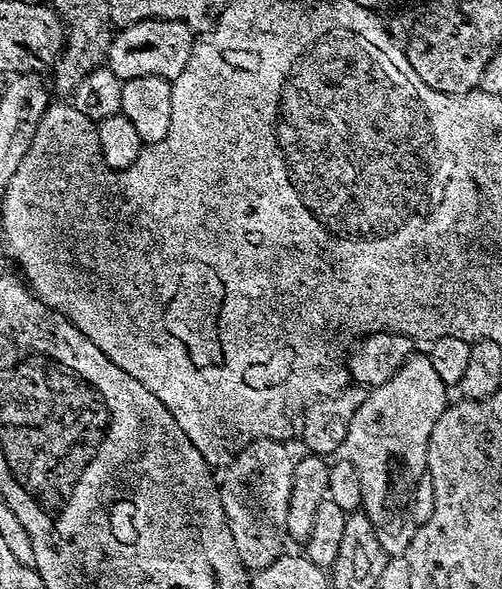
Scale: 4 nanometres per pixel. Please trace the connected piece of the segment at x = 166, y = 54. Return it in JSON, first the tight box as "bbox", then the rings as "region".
{"bbox":[107,20,191,81],"region":[[[175,20],[160,22],[129,22],[122,32],[118,31],[109,43],[107,66],[121,81],[139,78],[140,76],[161,76],[167,81],[176,80],[187,66],[191,43],[190,29]]]}

